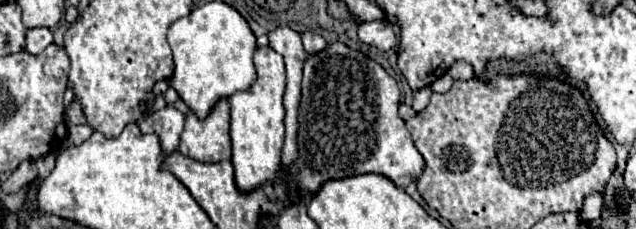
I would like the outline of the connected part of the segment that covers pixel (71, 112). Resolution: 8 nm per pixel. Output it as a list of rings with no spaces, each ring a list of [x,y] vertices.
[[[74,99],[74,101],[70,103],[70,107],[66,109],[66,123],[68,123],[68,125],[80,125],[80,123],[86,123],[82,105],[80,105],[76,99]]]

